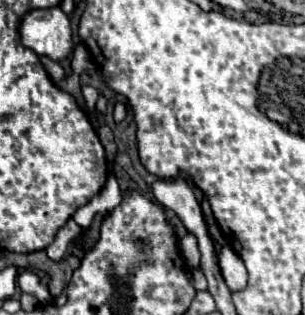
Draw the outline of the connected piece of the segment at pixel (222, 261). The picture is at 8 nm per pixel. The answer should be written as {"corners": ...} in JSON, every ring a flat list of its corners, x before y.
{"corners":[[223,245,221,251,217,253,219,257,219,271,227,283,227,287,231,291,239,291,247,285,247,269,241,261,241,257,229,247,229,245]]}

